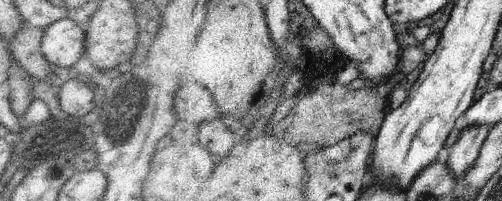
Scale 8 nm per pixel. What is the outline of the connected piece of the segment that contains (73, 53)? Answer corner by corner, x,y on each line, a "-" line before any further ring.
64,16
44,29
41,52
48,63
73,68
84,54
85,43
85,27

